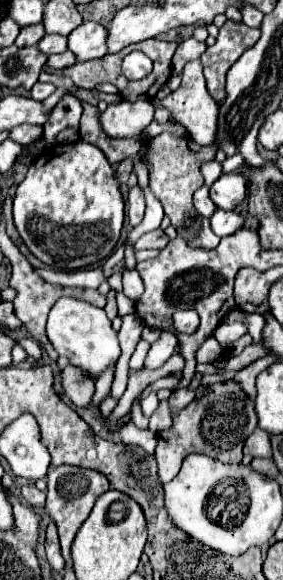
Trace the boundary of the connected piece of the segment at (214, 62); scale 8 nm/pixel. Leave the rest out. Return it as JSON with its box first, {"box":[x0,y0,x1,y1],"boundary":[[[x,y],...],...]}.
{"box":[202,21,260,105],"boundary":[[[226,21],[220,27],[220,35],[212,47],[202,53],[204,75],[208,93],[220,105],[224,103],[224,79],[228,69],[240,59],[240,55],[260,39],[260,29],[246,27],[244,23]]]}

